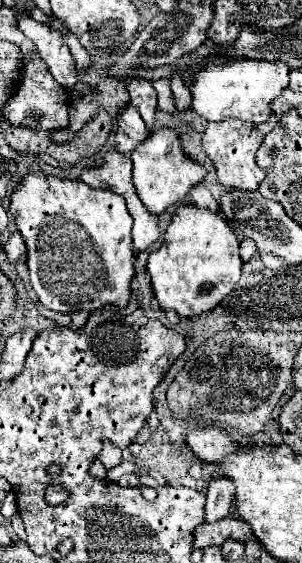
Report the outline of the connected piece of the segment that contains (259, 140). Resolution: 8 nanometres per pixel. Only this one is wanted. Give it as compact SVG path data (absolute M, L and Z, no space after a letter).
M230 118L218 123L209 122L206 127L203 133L203 149L209 155L209 159L215 163L219 183L223 187L255 191L265 177L265 171L255 163L255 153L263 145L265 135L259 129L255 129L251 123L243 123L238 129L238 120L230 120Z

